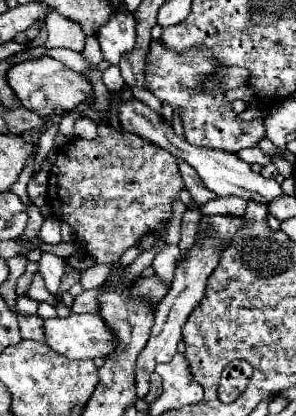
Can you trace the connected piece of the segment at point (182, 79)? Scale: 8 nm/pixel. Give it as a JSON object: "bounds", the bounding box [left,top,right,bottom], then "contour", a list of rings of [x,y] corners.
{"bounds":[145,41,265,153],"contour":[[[151,41],[145,69],[147,89],[151,89],[161,101],[173,101],[173,105],[181,105],[185,137],[191,145],[221,149],[229,153],[237,153],[245,147],[255,147],[255,143],[265,137],[263,119],[239,121],[231,105],[223,99],[223,91],[203,91],[197,85],[205,75],[213,75],[215,69],[217,67],[209,51],[187,51],[179,55],[163,47],[159,41]]]}

